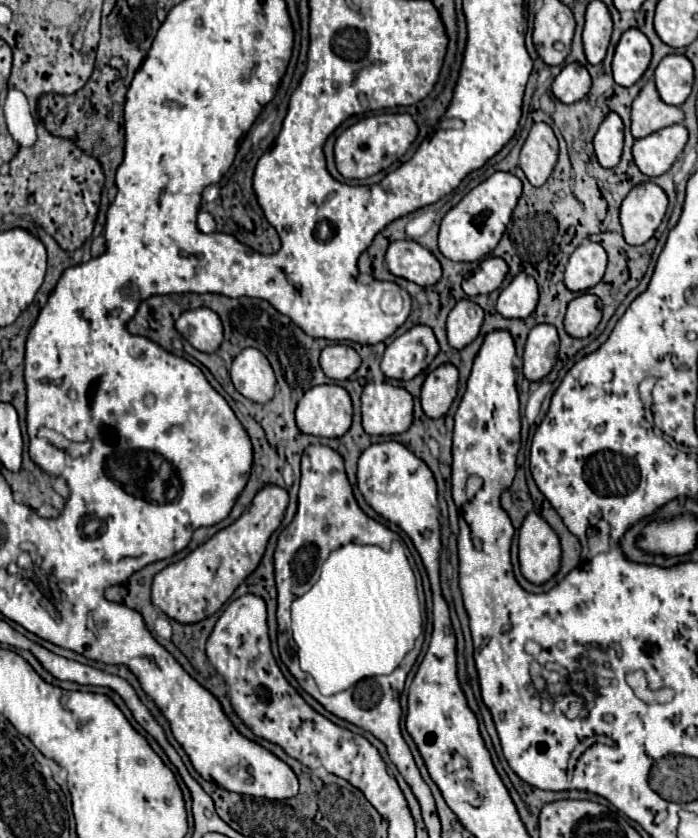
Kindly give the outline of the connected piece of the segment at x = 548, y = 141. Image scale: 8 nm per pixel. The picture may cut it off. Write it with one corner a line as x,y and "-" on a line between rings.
544,122
532,126
522,150
518,166
524,170
532,186
542,186
552,174
558,160
558,140

